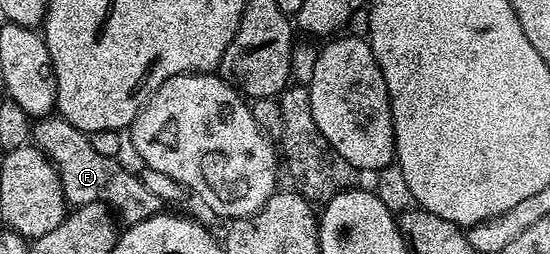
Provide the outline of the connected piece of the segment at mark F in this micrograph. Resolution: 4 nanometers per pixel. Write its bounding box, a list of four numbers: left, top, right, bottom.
[29,114,165,226]

